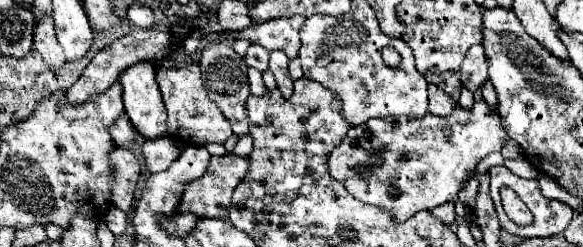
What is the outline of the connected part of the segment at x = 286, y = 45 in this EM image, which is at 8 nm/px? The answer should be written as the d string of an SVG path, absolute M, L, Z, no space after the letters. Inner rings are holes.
M292 16L292 18L282 18L282 20L272 20L266 24L260 24L258 28L248 26L246 30L242 30L238 34L210 32L210 34L206 34L206 38L208 38L208 42L246 38L252 44L266 46L268 50L282 50L290 60L294 60L294 58L298 58L298 50L300 50L298 30L300 30L302 22L304 22L302 16Z

